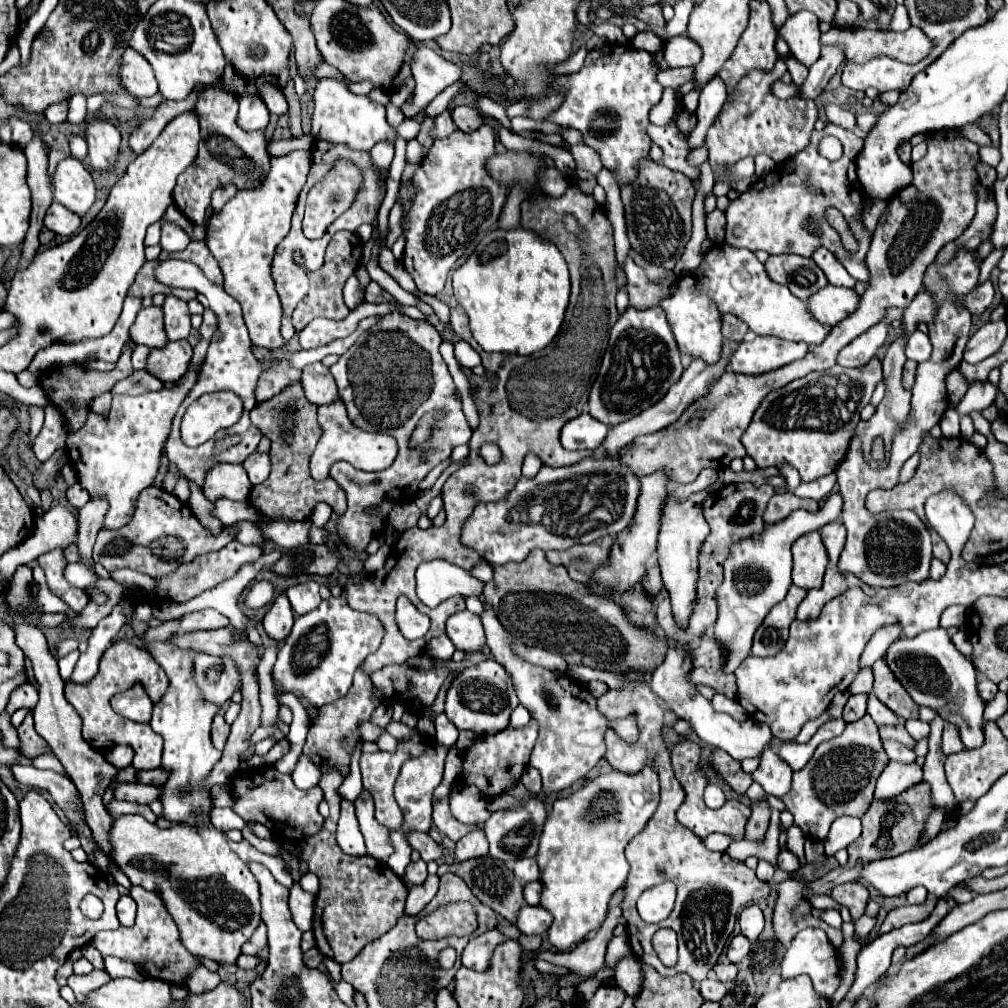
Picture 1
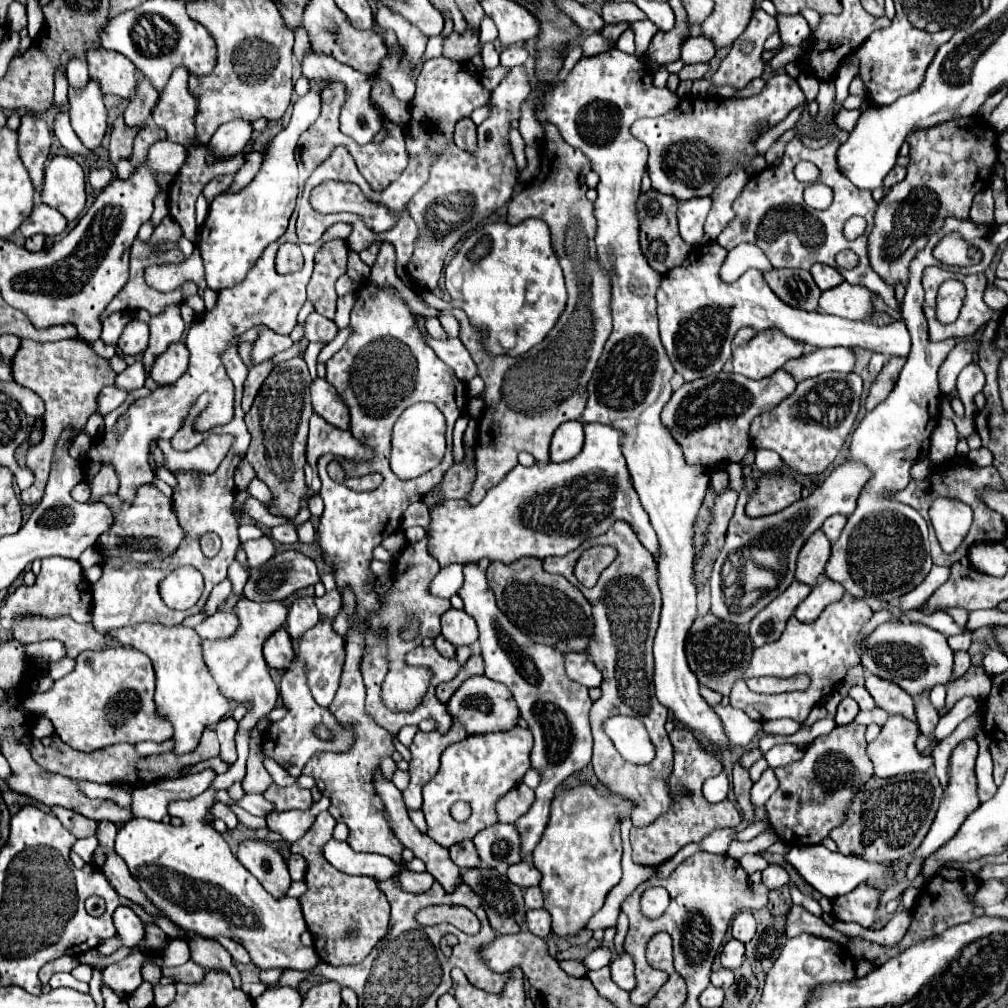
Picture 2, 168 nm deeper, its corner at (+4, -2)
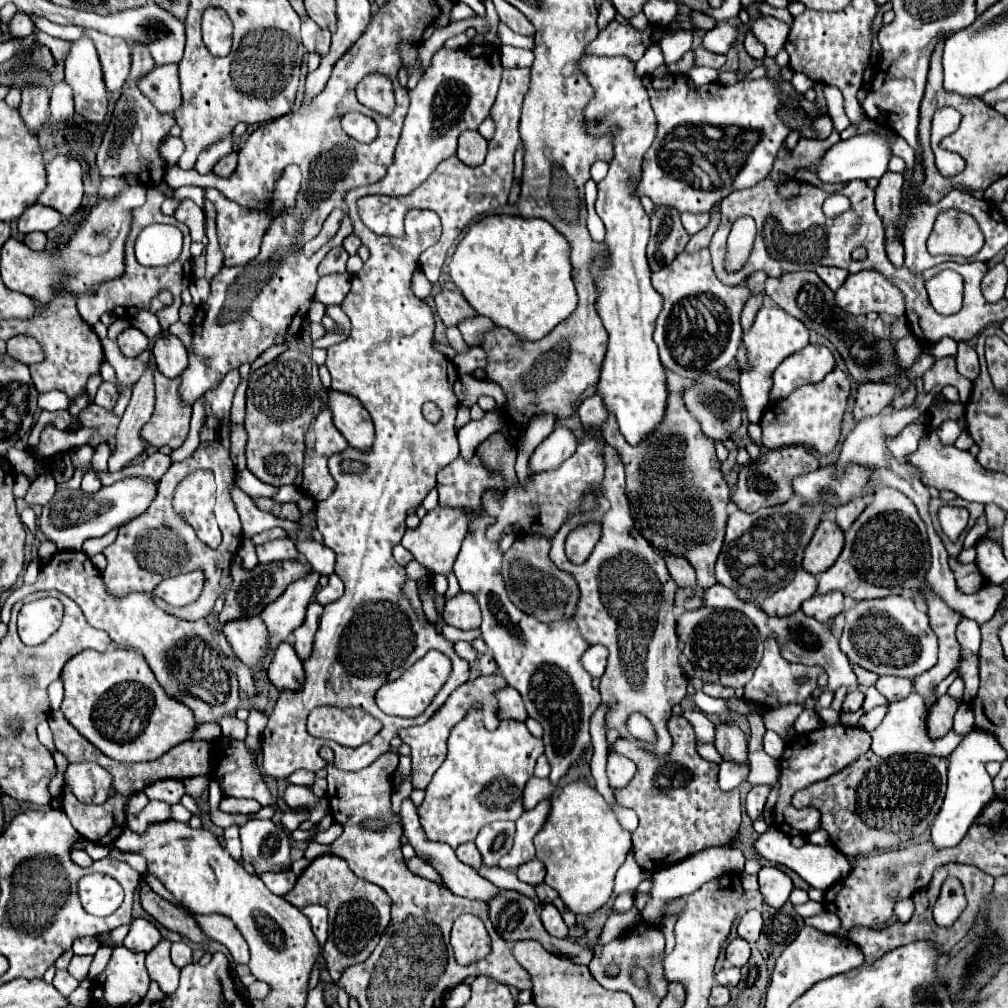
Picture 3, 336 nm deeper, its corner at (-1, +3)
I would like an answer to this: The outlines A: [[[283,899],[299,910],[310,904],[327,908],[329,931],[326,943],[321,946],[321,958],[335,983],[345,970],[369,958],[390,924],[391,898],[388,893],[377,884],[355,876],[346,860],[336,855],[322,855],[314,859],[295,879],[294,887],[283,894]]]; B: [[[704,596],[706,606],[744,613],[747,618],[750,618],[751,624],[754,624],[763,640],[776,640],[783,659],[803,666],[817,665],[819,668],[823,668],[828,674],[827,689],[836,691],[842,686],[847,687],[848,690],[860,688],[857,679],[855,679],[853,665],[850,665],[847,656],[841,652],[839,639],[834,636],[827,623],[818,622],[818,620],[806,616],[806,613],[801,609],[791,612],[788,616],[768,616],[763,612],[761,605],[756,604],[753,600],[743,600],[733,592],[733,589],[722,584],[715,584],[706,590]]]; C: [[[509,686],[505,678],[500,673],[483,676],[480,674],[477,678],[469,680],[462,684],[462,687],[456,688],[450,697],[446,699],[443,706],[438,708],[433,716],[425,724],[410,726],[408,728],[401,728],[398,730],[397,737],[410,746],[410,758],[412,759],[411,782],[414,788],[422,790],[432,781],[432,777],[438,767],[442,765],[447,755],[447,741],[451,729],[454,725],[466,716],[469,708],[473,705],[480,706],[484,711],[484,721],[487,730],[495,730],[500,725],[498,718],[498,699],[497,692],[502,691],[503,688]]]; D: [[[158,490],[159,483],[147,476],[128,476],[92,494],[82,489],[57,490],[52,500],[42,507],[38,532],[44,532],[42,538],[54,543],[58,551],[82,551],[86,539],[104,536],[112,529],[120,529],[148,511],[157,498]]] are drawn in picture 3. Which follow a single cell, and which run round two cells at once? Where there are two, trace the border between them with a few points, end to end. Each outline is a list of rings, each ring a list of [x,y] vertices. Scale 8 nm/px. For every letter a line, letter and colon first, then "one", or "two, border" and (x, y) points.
A: one
B: one
C: one
D: one

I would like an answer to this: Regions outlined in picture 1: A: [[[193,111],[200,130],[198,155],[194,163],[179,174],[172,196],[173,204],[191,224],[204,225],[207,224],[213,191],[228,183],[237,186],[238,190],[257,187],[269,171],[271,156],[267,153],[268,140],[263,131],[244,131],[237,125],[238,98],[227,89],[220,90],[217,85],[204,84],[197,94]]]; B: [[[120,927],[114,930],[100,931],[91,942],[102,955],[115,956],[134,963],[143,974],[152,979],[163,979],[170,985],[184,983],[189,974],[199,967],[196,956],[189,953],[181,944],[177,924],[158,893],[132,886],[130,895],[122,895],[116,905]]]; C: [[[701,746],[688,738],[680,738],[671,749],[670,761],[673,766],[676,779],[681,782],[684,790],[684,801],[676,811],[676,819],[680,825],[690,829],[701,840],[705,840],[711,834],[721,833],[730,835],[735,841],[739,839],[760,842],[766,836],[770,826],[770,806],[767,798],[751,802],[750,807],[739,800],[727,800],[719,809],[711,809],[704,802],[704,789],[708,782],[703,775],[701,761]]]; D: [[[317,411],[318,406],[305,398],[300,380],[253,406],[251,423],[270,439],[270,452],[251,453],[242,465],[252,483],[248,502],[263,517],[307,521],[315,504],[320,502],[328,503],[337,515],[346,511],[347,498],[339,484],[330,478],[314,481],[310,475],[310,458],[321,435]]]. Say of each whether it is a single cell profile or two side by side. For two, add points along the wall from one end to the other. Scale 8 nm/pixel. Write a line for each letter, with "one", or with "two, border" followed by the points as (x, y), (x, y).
A: one
B: two, border (129, 896), (136, 904), (134, 923), (131, 926), (120, 926)
C: two, border (750, 807), (750, 814), (743, 830), (744, 837)
D: two, border (270, 452), (268, 476), (252, 486)

